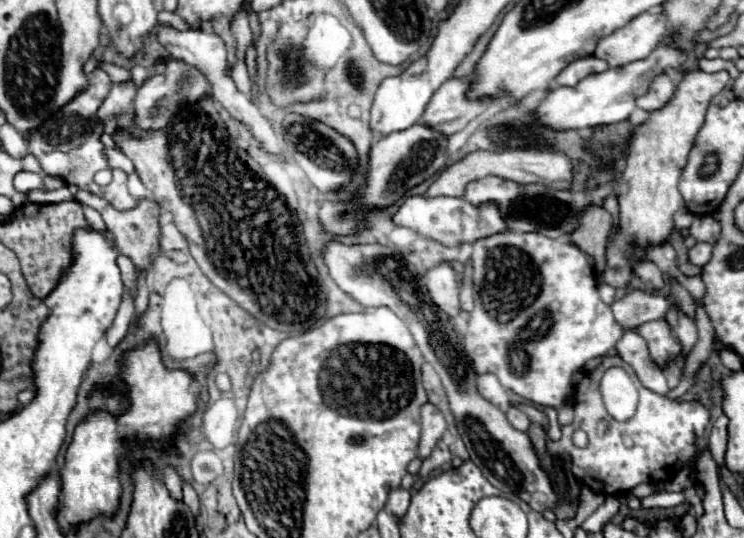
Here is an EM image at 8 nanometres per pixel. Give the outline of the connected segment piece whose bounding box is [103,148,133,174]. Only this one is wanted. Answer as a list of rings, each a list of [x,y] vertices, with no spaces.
[[[105,148],[103,152],[105,152],[107,162],[109,162],[111,168],[123,168],[127,174],[133,172],[133,162],[131,162],[123,152],[119,152],[119,150],[115,150],[115,148]]]

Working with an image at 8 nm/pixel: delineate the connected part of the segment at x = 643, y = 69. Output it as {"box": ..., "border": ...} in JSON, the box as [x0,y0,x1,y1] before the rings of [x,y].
{"box":[535,38,685,130],"border":[[[663,38],[657,48],[651,52],[649,58],[631,62],[627,66],[609,68],[605,72],[599,72],[595,76],[583,78],[577,86],[571,88],[553,88],[547,98],[535,108],[537,124],[541,128],[549,130],[579,130],[589,126],[605,126],[605,124],[619,124],[629,118],[629,114],[635,110],[637,96],[645,94],[651,80],[661,74],[665,68],[677,68],[685,60],[685,54],[671,48],[671,38]]]}

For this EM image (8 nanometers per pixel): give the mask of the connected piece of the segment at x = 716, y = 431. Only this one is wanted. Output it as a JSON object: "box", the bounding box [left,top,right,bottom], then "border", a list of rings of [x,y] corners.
{"box":[709,416,727,466],"border":[[[727,416],[715,420],[709,434],[709,452],[717,466],[725,466],[725,448],[727,448]]]}

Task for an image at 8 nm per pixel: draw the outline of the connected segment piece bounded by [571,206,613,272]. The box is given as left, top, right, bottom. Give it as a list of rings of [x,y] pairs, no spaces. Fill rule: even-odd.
[[[589,206],[581,214],[579,228],[571,234],[573,244],[577,244],[585,254],[589,254],[595,260],[597,272],[605,266],[605,248],[607,240],[611,236],[613,228],[613,216],[599,206]]]

